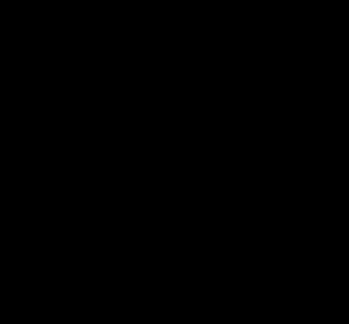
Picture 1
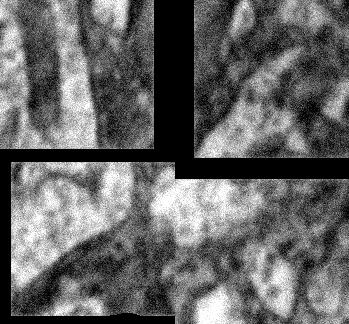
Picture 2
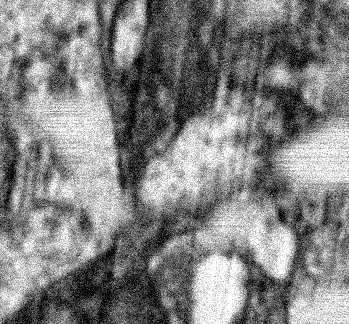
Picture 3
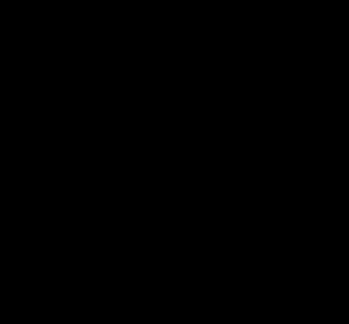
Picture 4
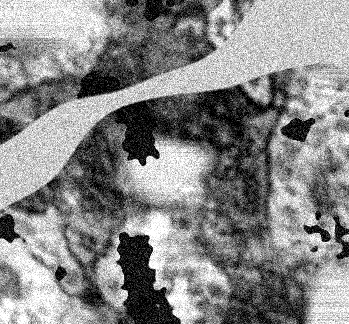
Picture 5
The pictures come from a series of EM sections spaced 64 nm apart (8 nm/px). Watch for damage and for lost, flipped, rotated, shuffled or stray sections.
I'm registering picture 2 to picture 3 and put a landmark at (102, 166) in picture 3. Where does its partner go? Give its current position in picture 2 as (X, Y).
(80, 133)

